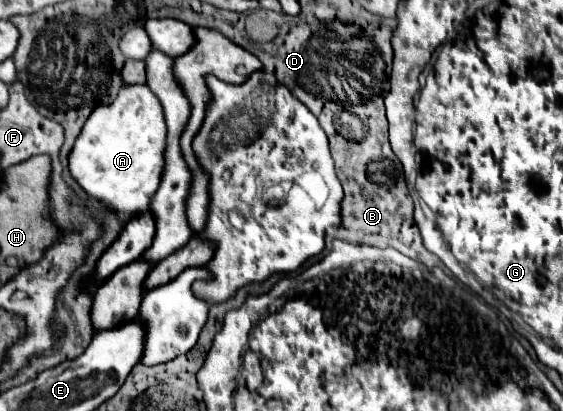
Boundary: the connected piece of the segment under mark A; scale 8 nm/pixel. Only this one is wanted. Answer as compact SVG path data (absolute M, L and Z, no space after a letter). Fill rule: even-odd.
M125 85L111 105L99 105L85 121L69 153L69 173L81 189L97 199L121 223L129 223L137 213L149 209L149 199L157 191L163 171L165 119L159 99L147 85Z

